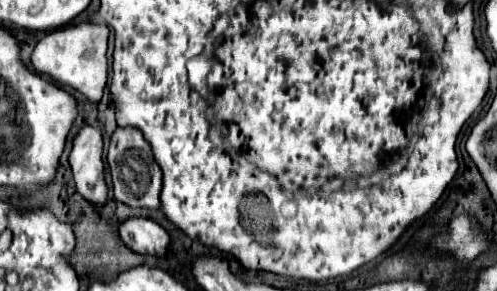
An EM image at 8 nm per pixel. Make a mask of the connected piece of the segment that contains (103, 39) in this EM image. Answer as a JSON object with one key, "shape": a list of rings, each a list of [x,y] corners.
{"shape":[[[81,22],[73,26],[63,26],[45,34],[35,50],[31,64],[37,72],[49,74],[61,84],[67,84],[81,94],[85,94],[91,102],[99,102],[107,84],[107,40],[109,40],[109,26]]]}

